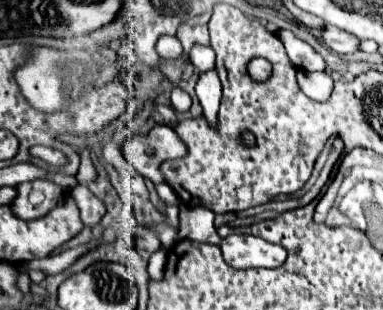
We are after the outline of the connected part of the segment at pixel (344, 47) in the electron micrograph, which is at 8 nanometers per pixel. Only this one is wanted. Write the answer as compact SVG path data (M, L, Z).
M325 26L319 34L325 42L327 48L339 52L339 54L349 54L349 52L355 52L357 46L359 46L359 40L355 36L349 36L347 32L341 32L339 28L333 28L333 26Z

